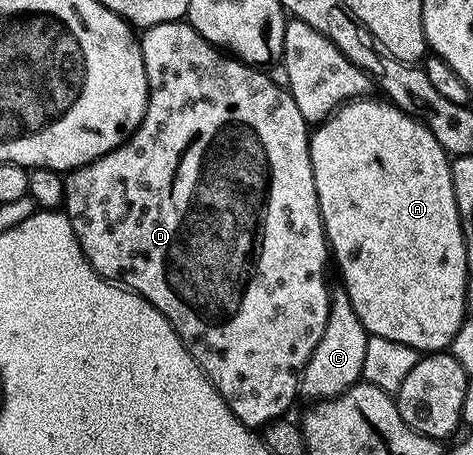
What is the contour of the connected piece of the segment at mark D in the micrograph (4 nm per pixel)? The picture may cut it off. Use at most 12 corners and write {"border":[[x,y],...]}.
{"border":[[187,21],[63,176],[88,263],[242,425],[298,399],[330,248],[310,124]]}

